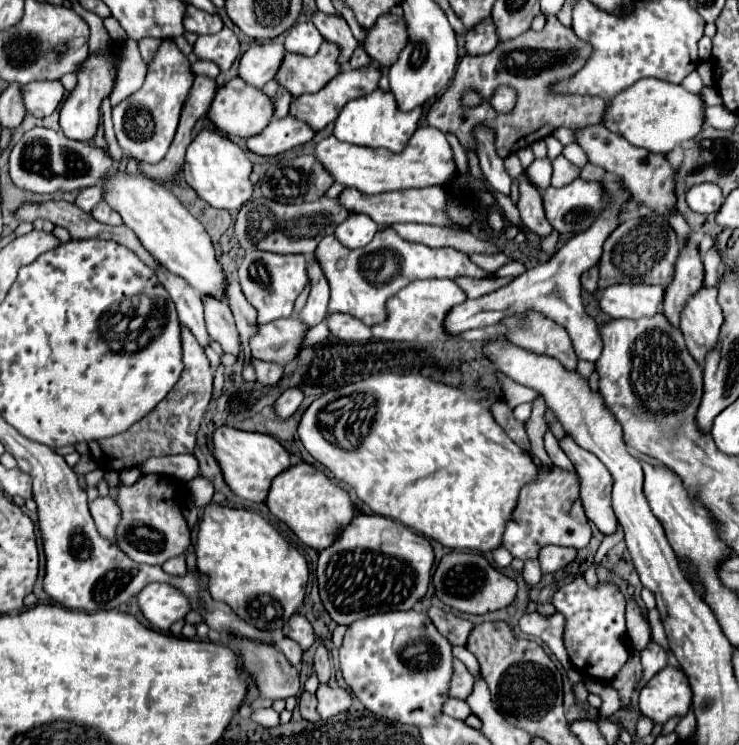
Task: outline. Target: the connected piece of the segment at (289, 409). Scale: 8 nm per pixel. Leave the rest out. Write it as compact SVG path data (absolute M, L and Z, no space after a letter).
M289 387L287 391L281 393L281 397L275 401L275 411L281 415L281 417L291 417L299 405L303 401L303 391L301 387Z

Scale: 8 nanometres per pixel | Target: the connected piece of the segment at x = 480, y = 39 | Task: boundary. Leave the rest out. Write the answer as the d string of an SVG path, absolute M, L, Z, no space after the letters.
M485 19L467 33L465 51L469 55L483 55L483 53L489 53L497 43L499 43L497 25L491 19Z

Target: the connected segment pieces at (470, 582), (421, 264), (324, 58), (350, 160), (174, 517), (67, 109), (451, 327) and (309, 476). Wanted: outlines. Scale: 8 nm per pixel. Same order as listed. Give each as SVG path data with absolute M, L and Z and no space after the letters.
M451 551L439 561L433 575L433 587L441 603L469 615L485 615L491 611L505 609L517 593L517 583L513 579L491 567L483 555L465 551Z
M381 227L375 239L367 247L359 247L355 251L343 247L335 235L323 237L315 251L323 273L331 285L331 301L327 315L347 313L373 327L387 319L387 299L391 299L397 291L407 287L417 279L457 279L457 277L473 277L485 279L487 271L469 261L469 257L453 247L431 249L423 243L411 243L401 239L393 229Z
M323 41L313 57L285 53L275 81L285 87L293 97L299 97L303 93L315 93L323 89L333 75L339 73L341 67L337 63L337 55L339 51L335 51L335 45L327 41Z
M421 125L411 137L411 143L407 145L407 149L403 149L401 153L349 145L331 135L315 147L315 155L323 163L323 167L331 171L337 183L355 187L367 195L377 195L377 193L397 191L397 189L411 189L411 187L447 185L457 173L451 145L447 143L445 135L439 129L429 125Z
M147 473L141 475L131 487L123 485L121 481L117 487L119 493L115 497L115 503L123 513L115 529L115 543L125 555L137 563L163 565L167 559L185 553L189 547L189 527L183 515L183 499L181 503L175 499L177 485L171 479L165 479L159 473Z
M97 53L93 57L87 57L87 61L83 63L83 71L77 73L79 83L77 83L77 87L71 91L69 99L61 107L59 125L61 125L61 131L65 133L65 137L75 139L75 141L91 141L95 137L97 127L99 127L101 101L113 89L115 61L117 61L115 53Z
M603 181L605 189L611 195L609 207L605 209L603 217L599 217L587 231L575 235L573 239L569 239L563 249L559 249L547 263L541 263L529 271L525 271L521 277L517 277L515 281L511 281L507 287L501 287L499 291L493 291L491 295L483 295L479 299L467 299L465 303L461 303L459 307L453 307L447 315L447 331L451 335L459 335L467 329L477 329L477 327L487 327L487 325L495 325L505 317L517 315L517 313L525 313L525 311L537 311L547 315L549 319L555 319L557 325L565 327L571 341L573 341L573 349L577 359L583 361L591 361L595 363L601 355L601 347L603 343L599 343L599 327L597 323L585 313L583 303L581 303L581 285L579 285L579 277L581 271L589 269L591 265L595 265L601 257L601 247L607 239L607 235L619 225L619 213L621 213L621 205L627 201L627 191L621 189L621 185L617 181Z
M299 463L289 467L287 471L279 473L271 481L269 495L265 499L269 511L281 519L305 545L323 551L335 539L335 533L353 519L353 503L341 487L333 485L327 475L319 469L313 469L309 463Z

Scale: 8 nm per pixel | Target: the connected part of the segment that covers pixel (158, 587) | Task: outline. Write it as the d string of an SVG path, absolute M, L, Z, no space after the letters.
M149 583L139 591L137 603L151 627L161 631L167 631L175 621L183 619L191 611L185 595L179 595L179 591L175 593L175 589L167 587L167 583Z

